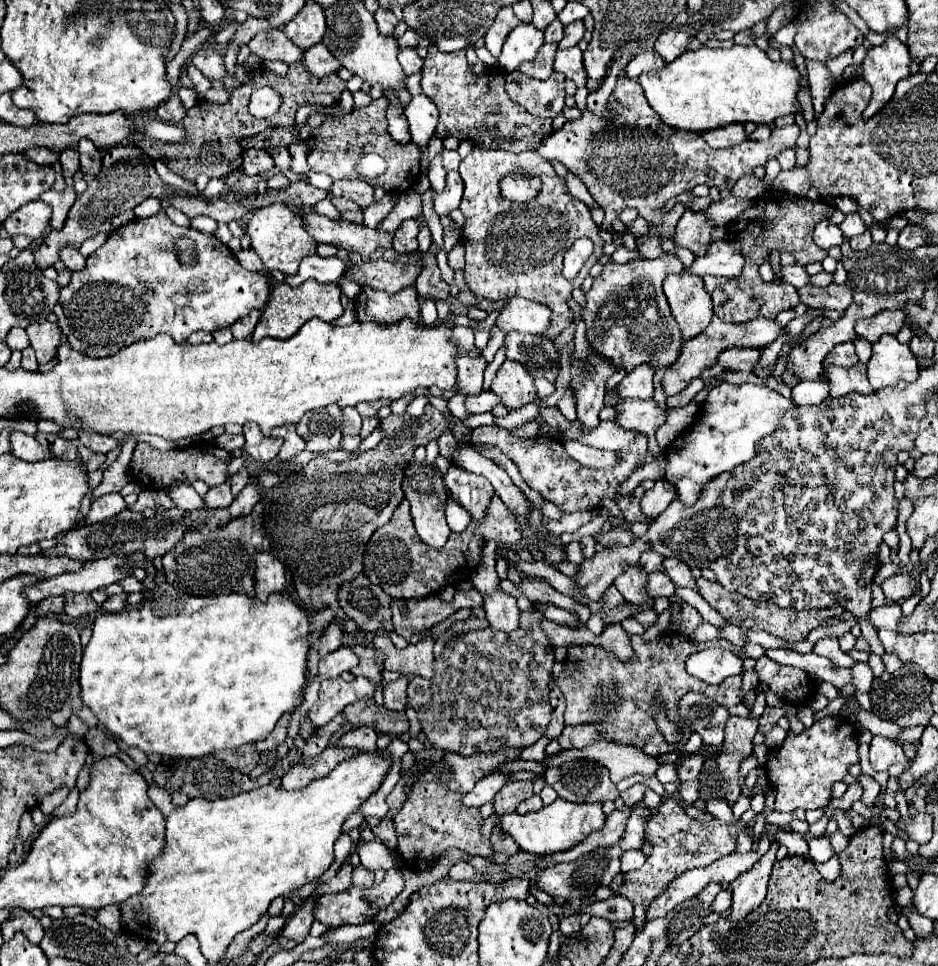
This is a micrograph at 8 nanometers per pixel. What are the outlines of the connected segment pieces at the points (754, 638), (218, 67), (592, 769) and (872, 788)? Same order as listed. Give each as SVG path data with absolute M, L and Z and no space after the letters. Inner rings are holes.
M744 630L746 634L746 640L750 644L760 644L764 648L788 648L786 642L782 642L780 638L774 638L772 634L768 632L754 632L754 630Z
M214 46L208 48L200 48L194 56L192 56L192 64L206 76L206 78L214 78L214 80L224 80L226 68L224 68L224 60L220 50L216 50Z
M572 760L558 768L546 768L546 782L568 802L606 802L620 798L620 792L608 778L606 766L592 760Z
M860 776L858 778L858 782L862 782L862 788L864 788L864 796L862 796L862 802L866 804L866 806L872 806L874 804L874 800L876 800L876 796L880 794L880 784L874 780L874 778L870 778L870 776Z

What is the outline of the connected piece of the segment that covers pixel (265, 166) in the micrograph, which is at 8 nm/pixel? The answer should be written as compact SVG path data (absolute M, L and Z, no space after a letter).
M264 148L244 150L244 164L242 164L244 174L256 176L256 174L262 174L262 172L270 170L272 166L274 166L274 158L270 156L268 150L264 150Z

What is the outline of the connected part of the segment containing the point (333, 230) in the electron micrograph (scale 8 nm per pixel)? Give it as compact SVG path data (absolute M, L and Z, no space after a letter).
M318 214L302 216L306 230L320 244L332 244L346 252L358 252L364 262L372 260L372 252L378 248L392 248L392 236L382 230L366 228L348 220L330 220Z

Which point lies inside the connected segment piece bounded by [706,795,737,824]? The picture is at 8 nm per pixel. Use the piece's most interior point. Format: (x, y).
(716, 806)

